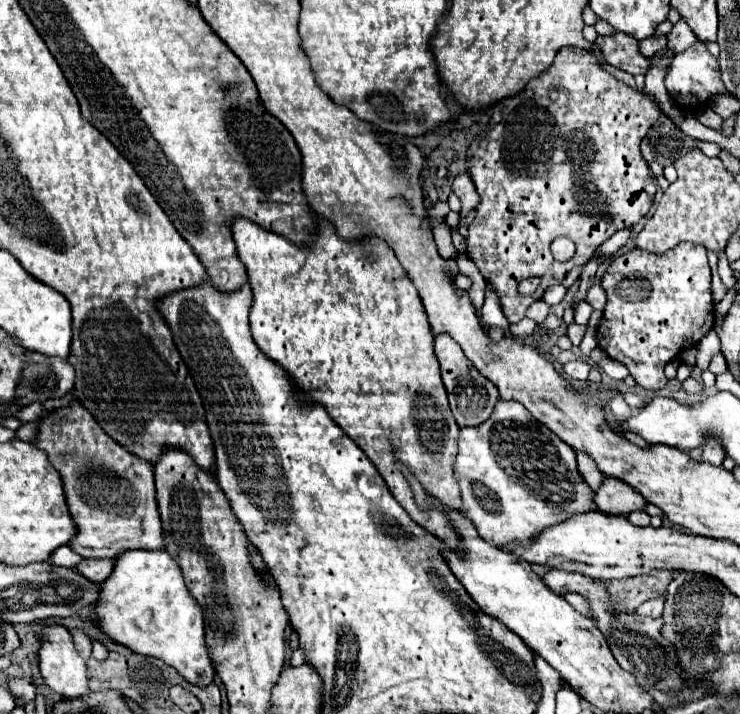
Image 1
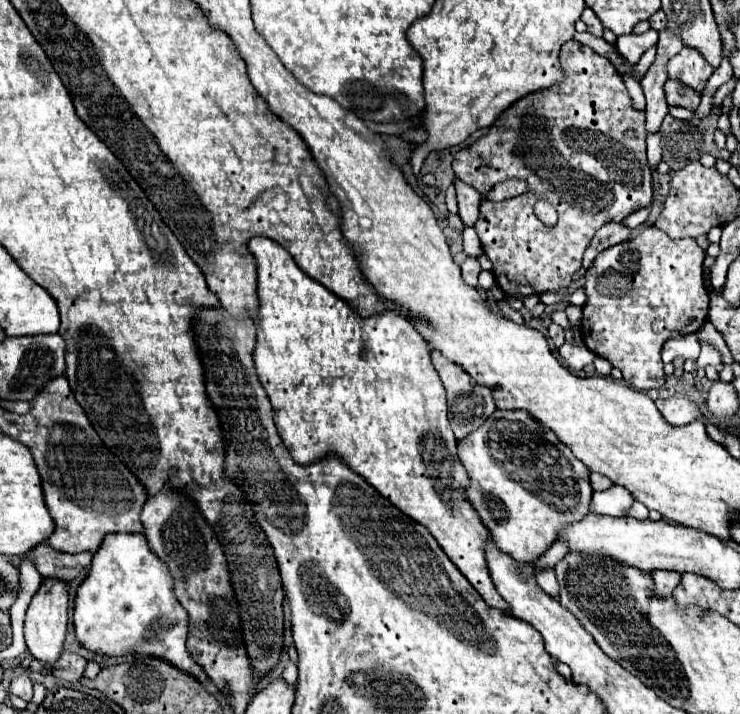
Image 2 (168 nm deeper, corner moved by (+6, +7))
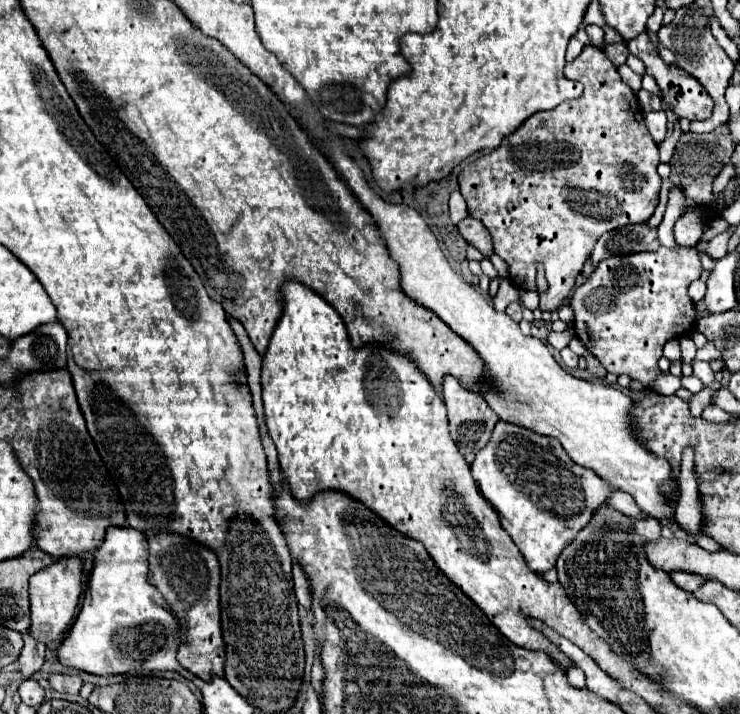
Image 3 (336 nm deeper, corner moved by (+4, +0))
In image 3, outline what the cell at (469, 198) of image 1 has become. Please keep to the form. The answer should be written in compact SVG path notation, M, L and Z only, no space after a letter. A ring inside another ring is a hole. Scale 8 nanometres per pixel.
M472 216L464 218L458 224L460 234L466 238L468 244L472 244L474 248L478 248L486 258L490 258L494 254L494 246L492 246L492 238L490 232L484 228L484 224L480 224L478 220L474 220Z

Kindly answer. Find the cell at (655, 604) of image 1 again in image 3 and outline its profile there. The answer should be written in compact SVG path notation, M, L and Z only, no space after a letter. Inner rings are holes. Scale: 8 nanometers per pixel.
M672 572L670 576L672 576L674 584L680 586L680 588L684 588L686 592L694 592L696 588L700 588L706 582L702 576L696 576L692 572Z

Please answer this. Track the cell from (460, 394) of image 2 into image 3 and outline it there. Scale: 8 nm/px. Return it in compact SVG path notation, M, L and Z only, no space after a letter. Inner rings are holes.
M446 376L444 378L442 398L444 398L446 410L448 410L448 424L450 424L452 440L456 442L460 452L466 456L466 462L472 464L476 452L482 450L488 444L488 440L492 436L492 430L494 430L494 426L496 426L496 422L500 418L496 416L496 412L486 404L486 400L480 394L466 390L454 376Z

